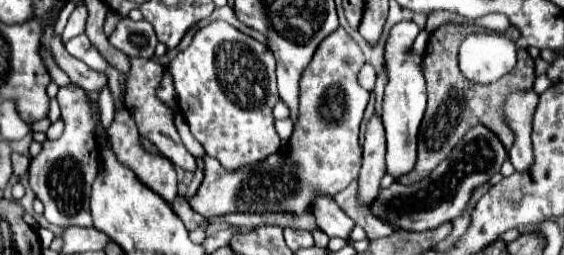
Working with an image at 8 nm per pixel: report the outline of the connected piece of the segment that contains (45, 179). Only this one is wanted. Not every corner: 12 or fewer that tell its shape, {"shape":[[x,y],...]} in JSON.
{"shape":[[80,86],[58,92],[64,132],[30,162],[50,224],[92,226],[96,118]]}

